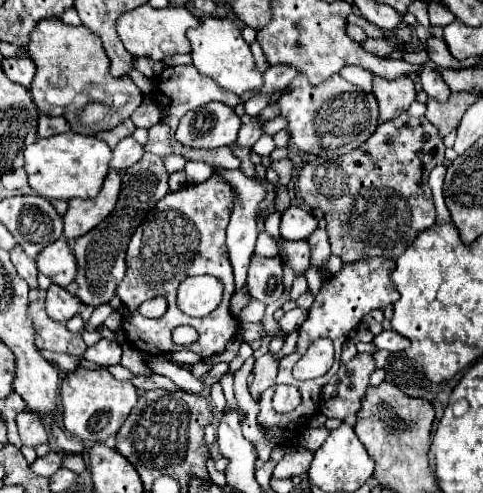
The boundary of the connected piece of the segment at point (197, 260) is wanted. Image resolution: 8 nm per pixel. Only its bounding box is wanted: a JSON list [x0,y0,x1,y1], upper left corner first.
[116,174,238,358]

